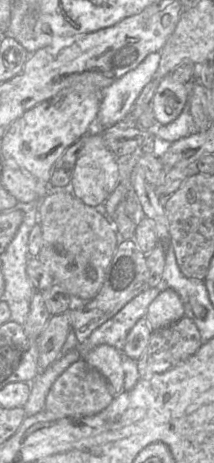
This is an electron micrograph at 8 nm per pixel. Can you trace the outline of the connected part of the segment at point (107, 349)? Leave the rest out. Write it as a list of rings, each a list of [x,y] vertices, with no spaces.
[[[102,344],[81,359],[107,379],[113,394],[121,393],[124,387],[124,370],[123,354],[120,351],[110,345]]]

